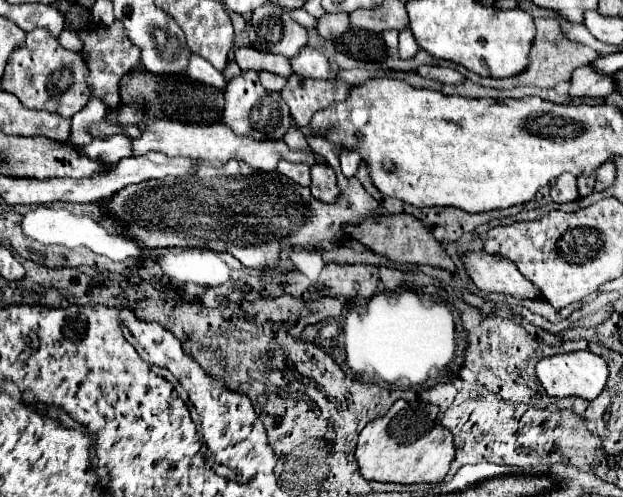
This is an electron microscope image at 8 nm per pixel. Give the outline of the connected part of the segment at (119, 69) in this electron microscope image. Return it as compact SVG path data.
M114 21L114 25L110 27L94 27L88 31L80 31L80 39L84 43L80 55L88 67L88 87L90 87L90 95L100 99L108 109L116 109L120 105L120 81L124 75L128 75L134 67L140 65L142 61L142 51L138 51L138 47L134 47L134 43L130 43L130 39L126 39L126 31L122 31L122 23Z

